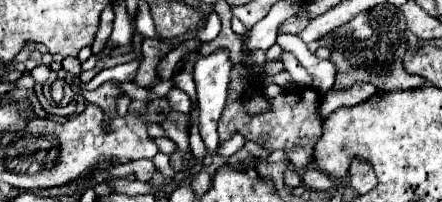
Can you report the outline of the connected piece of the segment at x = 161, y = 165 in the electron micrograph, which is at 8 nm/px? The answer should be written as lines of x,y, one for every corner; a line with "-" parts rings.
160,151
153,158
155,167
158,171
160,171
164,177
166,177
166,183
173,178
175,175
175,171
172,169
170,165
170,157

